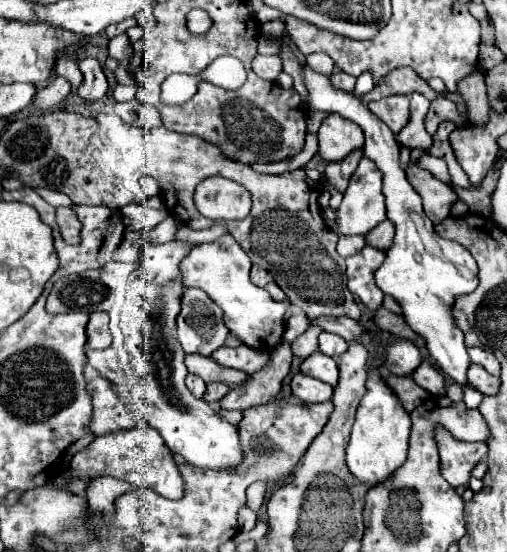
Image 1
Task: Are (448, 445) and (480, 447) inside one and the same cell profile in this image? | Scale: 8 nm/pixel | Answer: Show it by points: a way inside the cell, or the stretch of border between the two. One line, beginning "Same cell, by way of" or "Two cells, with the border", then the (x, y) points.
Same cell, by way of (480, 446)

